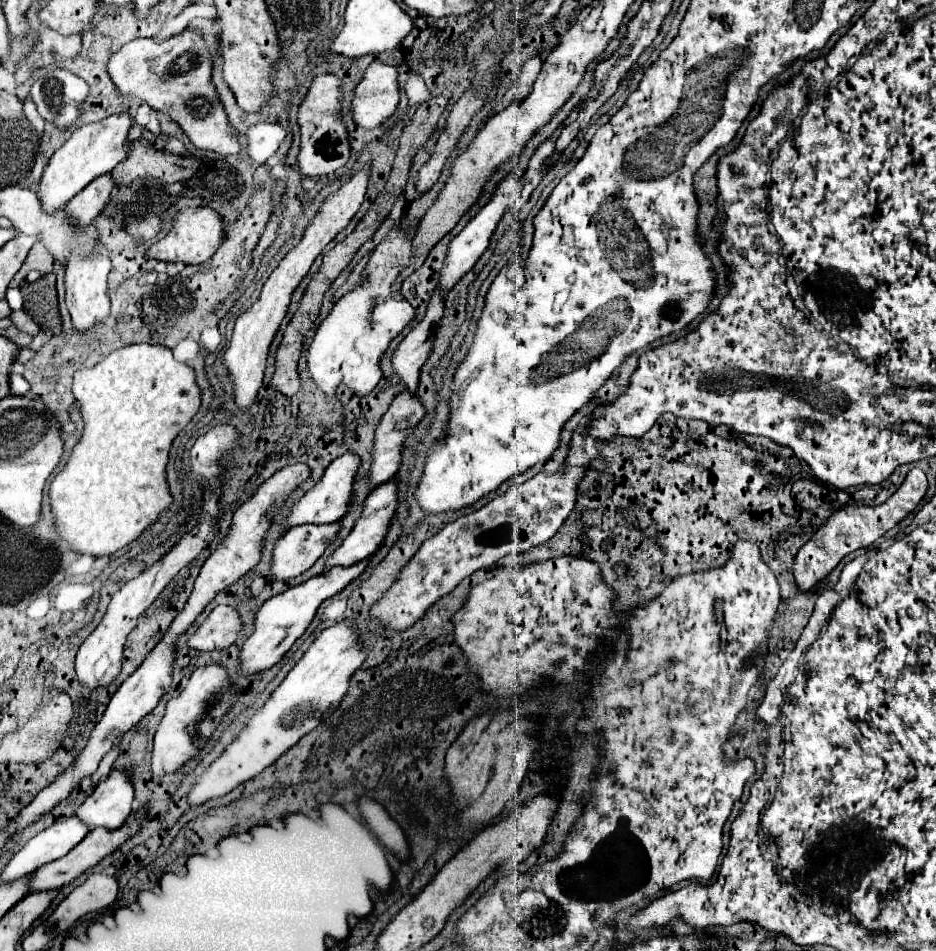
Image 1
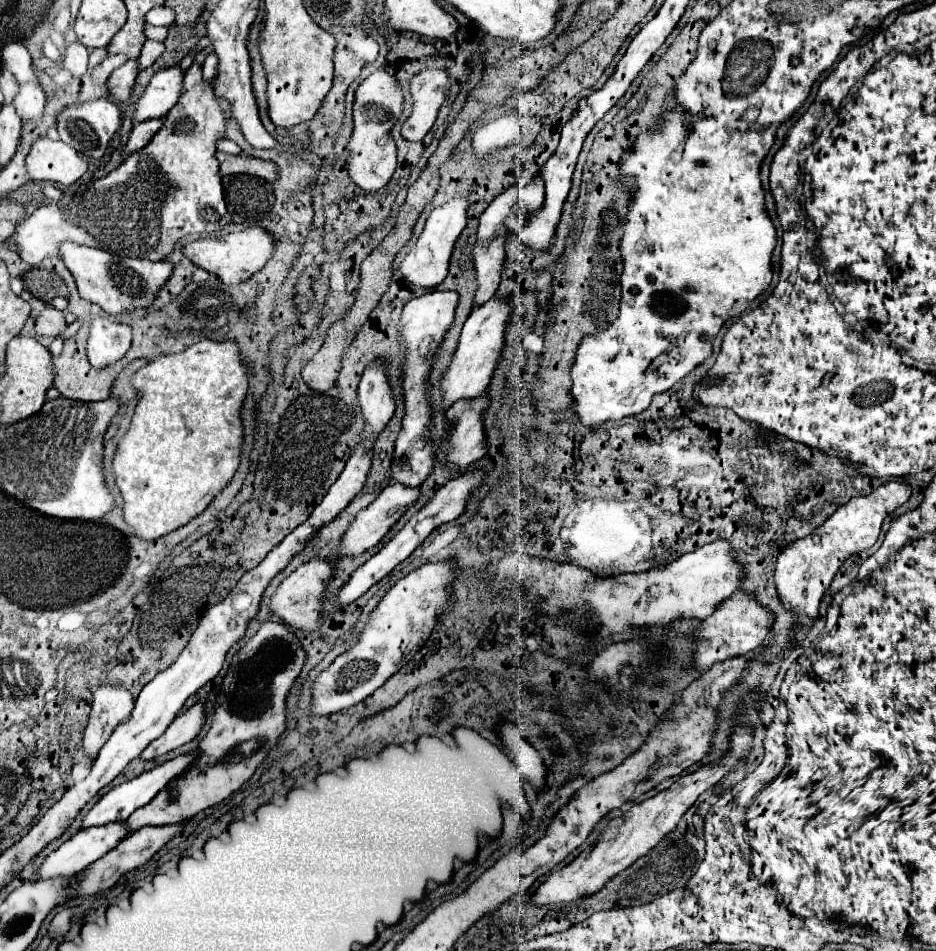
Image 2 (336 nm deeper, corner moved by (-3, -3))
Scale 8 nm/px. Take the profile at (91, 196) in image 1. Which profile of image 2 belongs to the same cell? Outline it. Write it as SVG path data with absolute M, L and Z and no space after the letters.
M164 117L162 119L146 119L144 123L136 123L132 129L132 135L124 147L124 157L134 151L140 151L162 125L164 125Z

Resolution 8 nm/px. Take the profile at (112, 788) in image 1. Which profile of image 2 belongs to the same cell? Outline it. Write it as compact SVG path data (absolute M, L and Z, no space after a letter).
M198 701L184 715L176 717L172 721L172 725L164 731L164 735L160 735L156 741L152 741L144 749L142 759L154 759L156 755L164 755L164 753L168 753L168 751L192 741L202 731L204 723L206 723L204 701Z

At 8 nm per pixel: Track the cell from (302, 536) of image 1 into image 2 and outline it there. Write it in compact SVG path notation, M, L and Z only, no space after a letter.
M392 483L388 485L380 495L378 499L368 505L364 511L358 513L356 521L350 525L350 529L346 531L344 539L342 539L342 545L340 549L336 549L336 555L338 557L344 557L344 555L360 555L364 553L366 549L374 547L376 543L380 543L380 539L394 527L394 523L408 511L408 507L412 507L420 497L420 487L404 487L400 483Z

